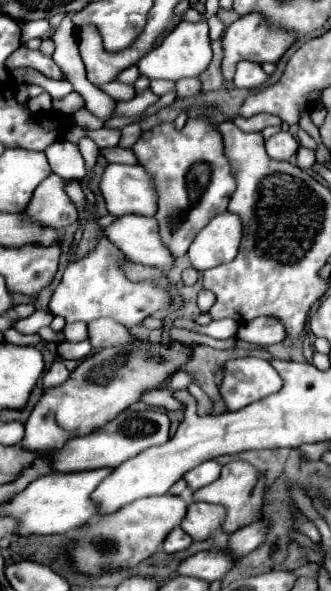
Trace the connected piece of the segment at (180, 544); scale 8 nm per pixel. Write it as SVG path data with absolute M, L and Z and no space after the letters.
M174 528L174 530L166 536L166 540L164 540L164 544L162 544L162 550L168 552L168 554L174 554L174 552L186 550L190 544L192 544L192 538L190 538L182 528Z

